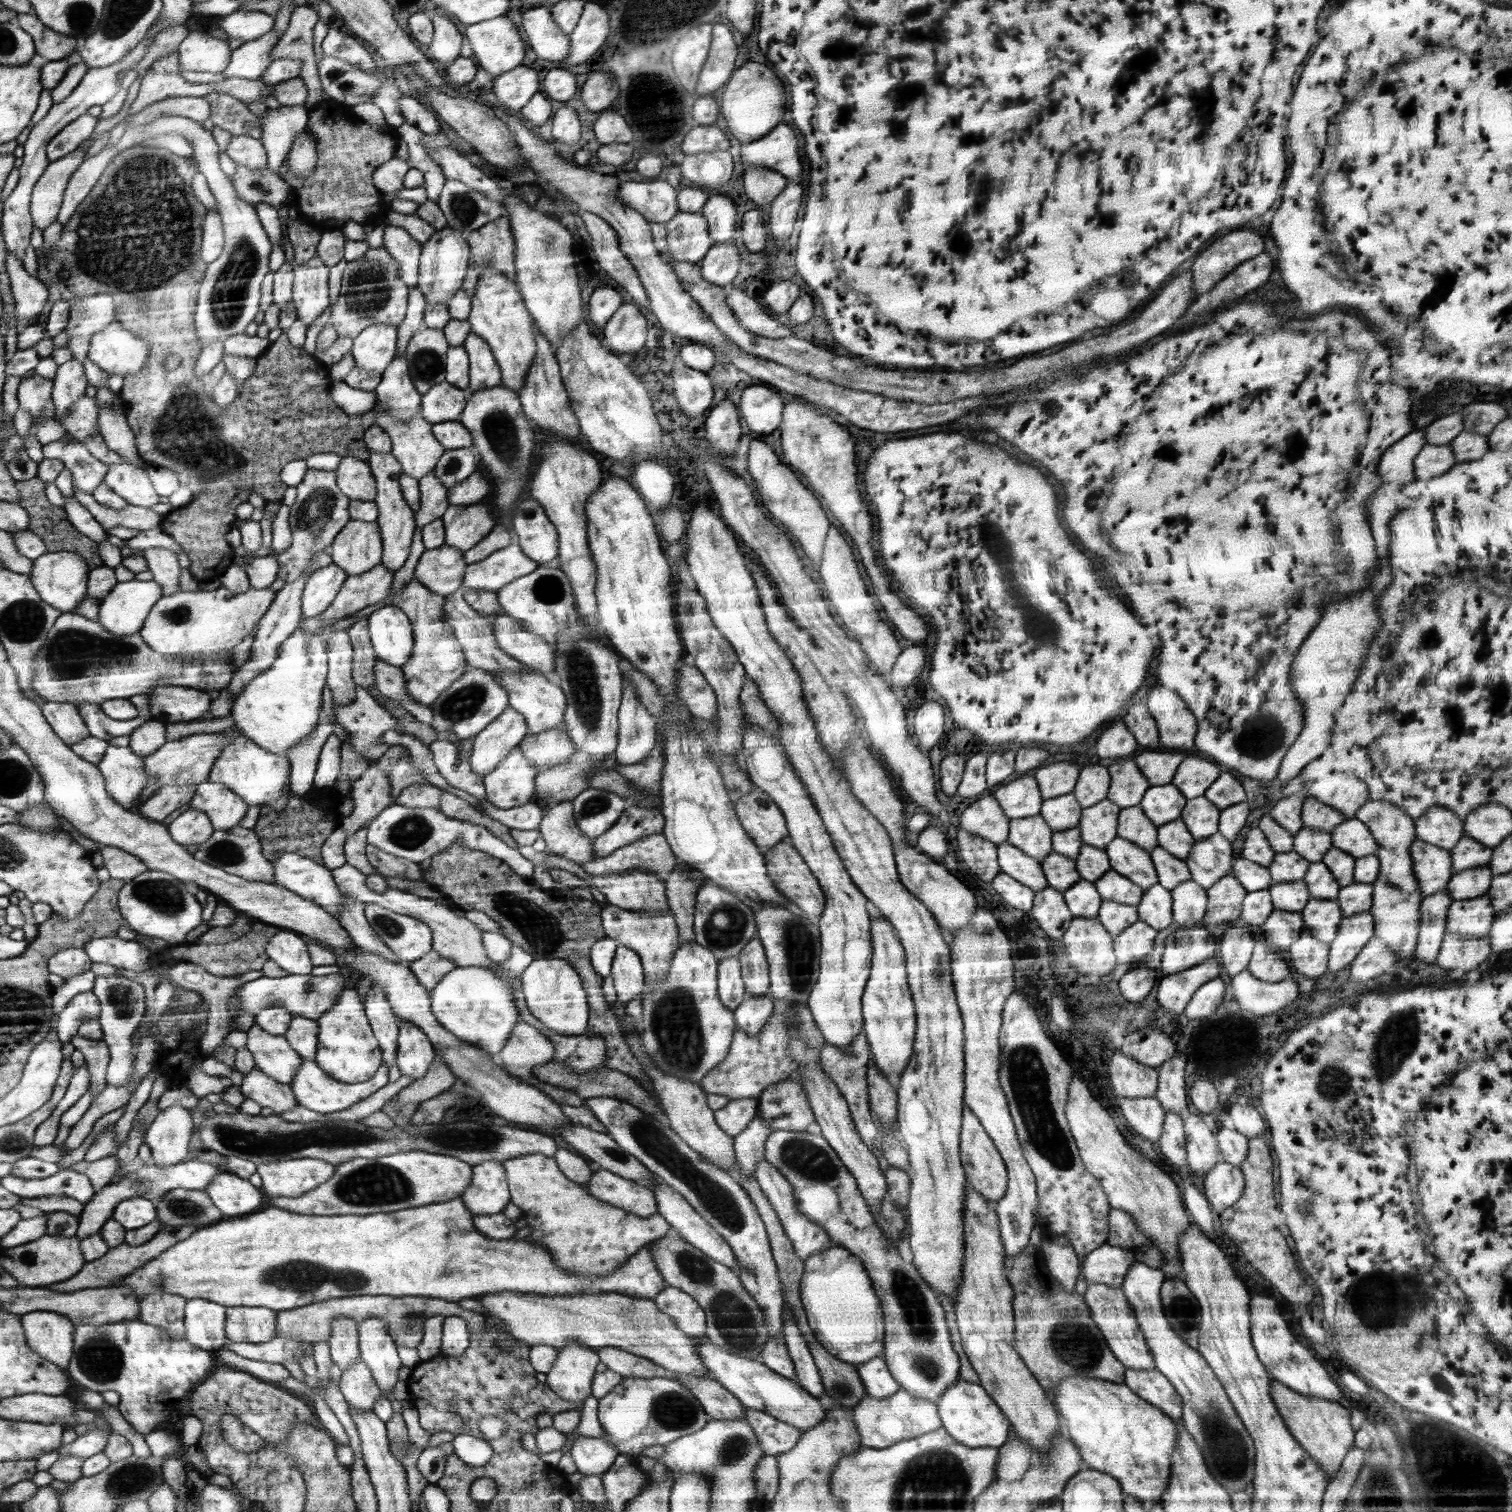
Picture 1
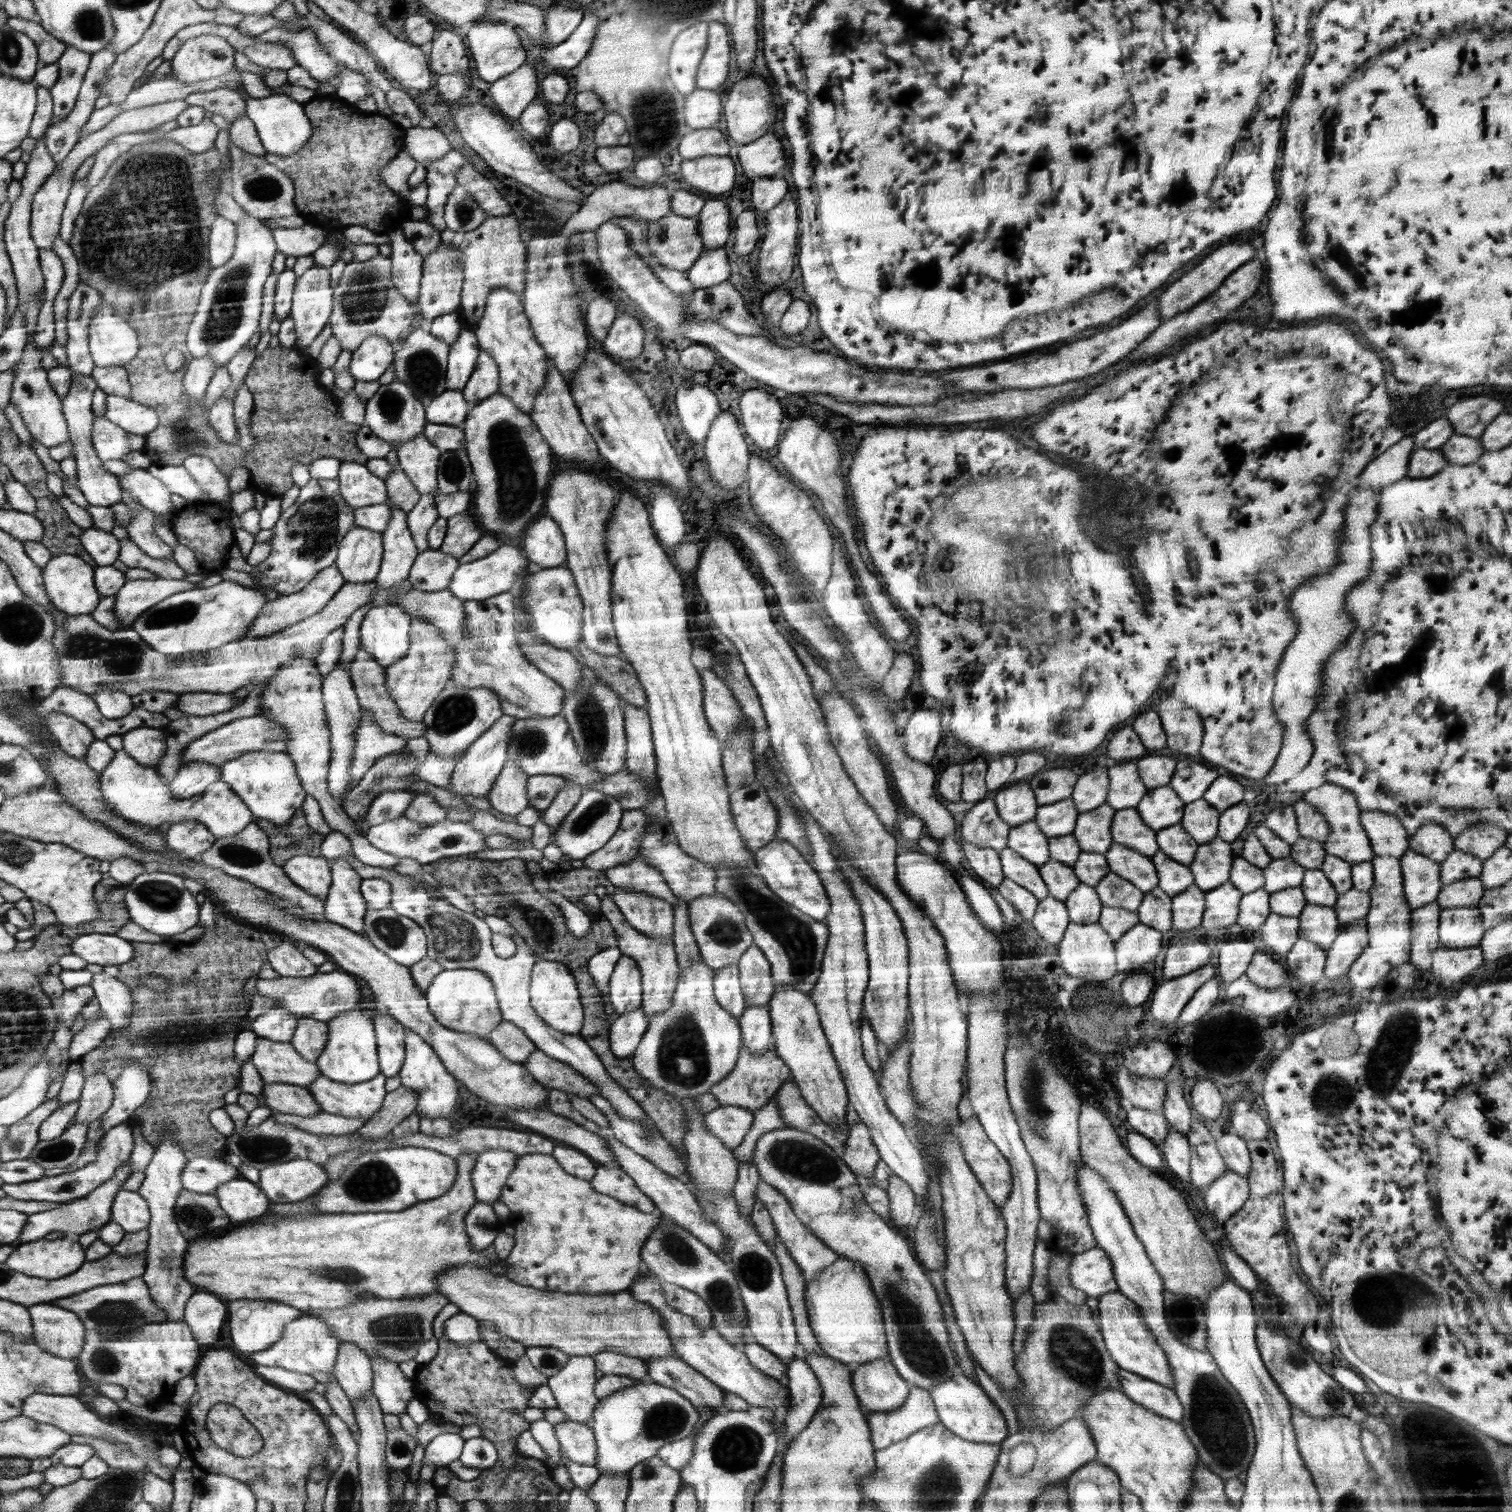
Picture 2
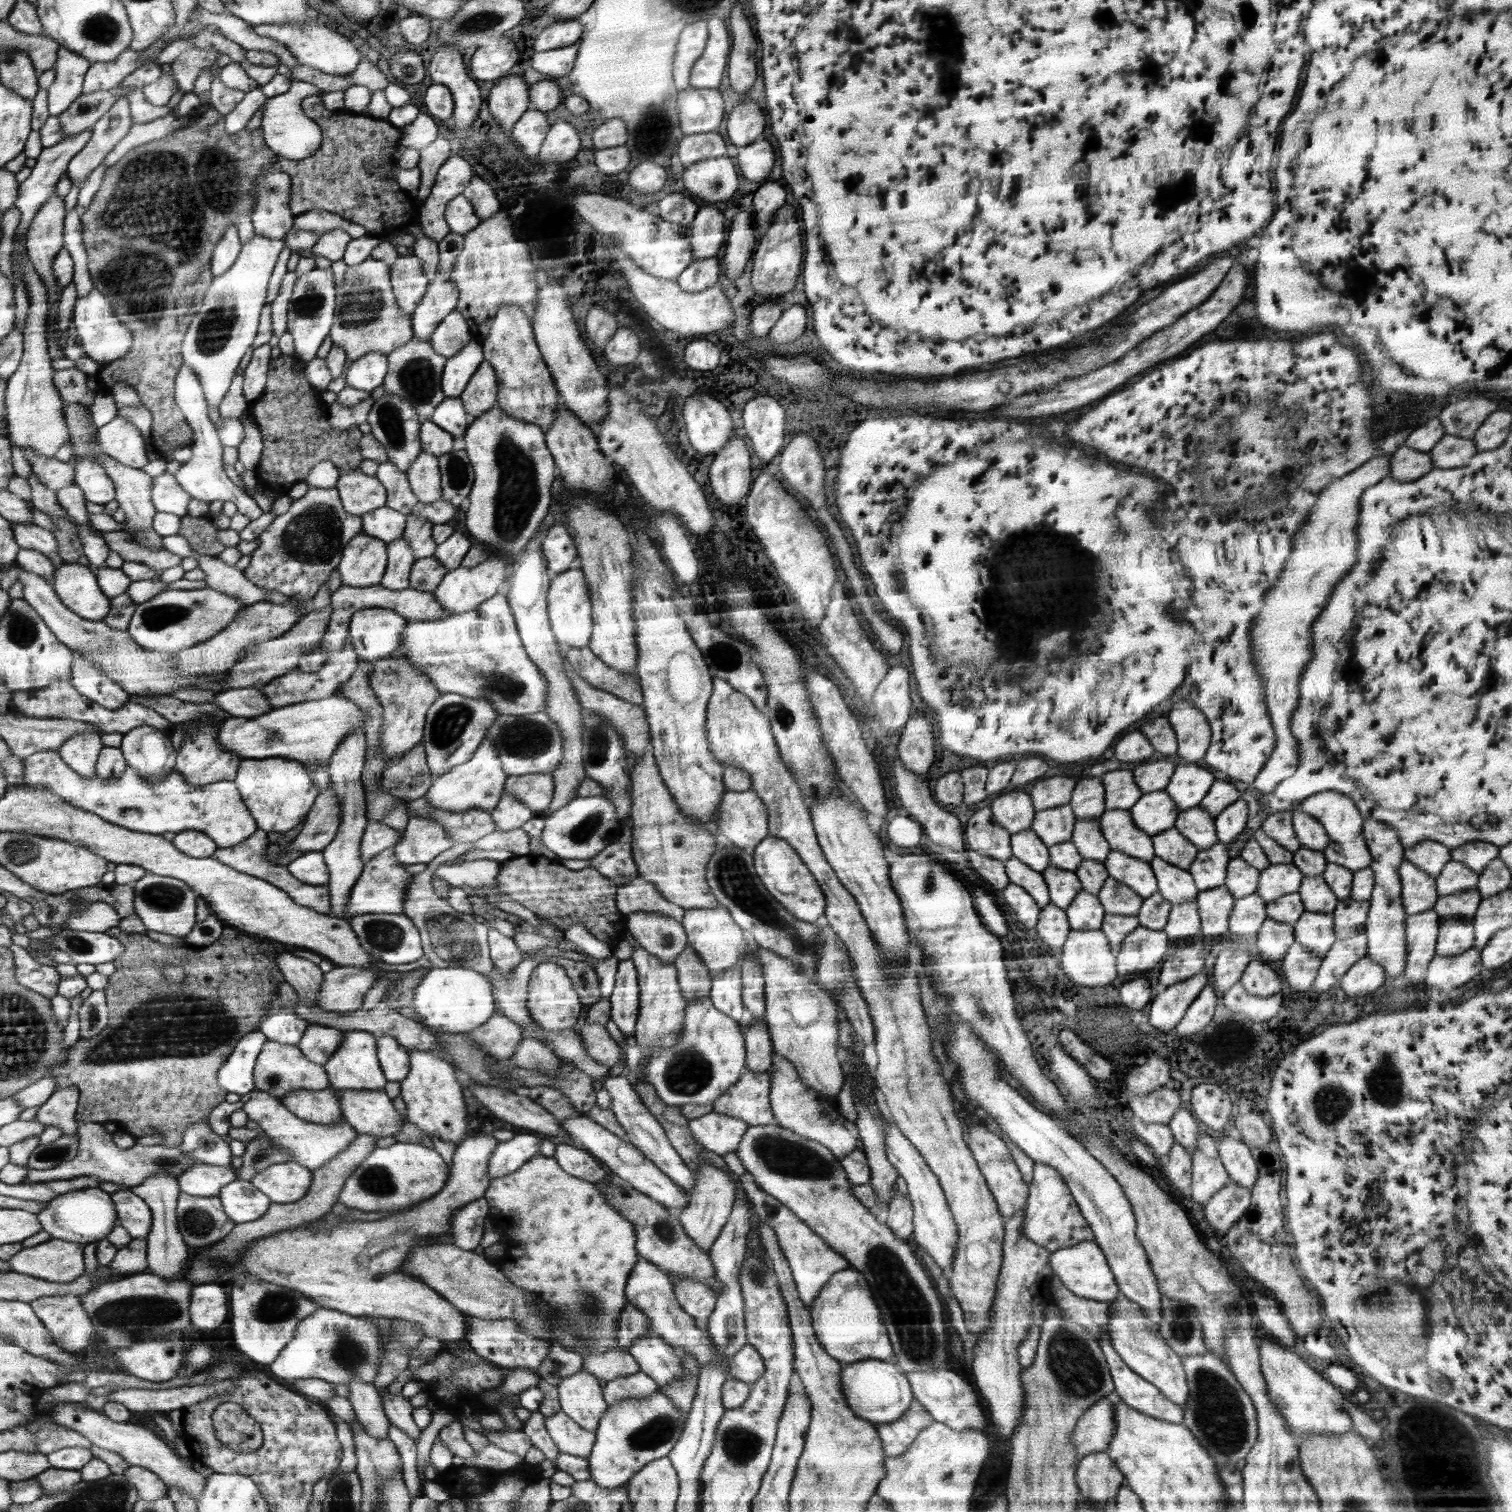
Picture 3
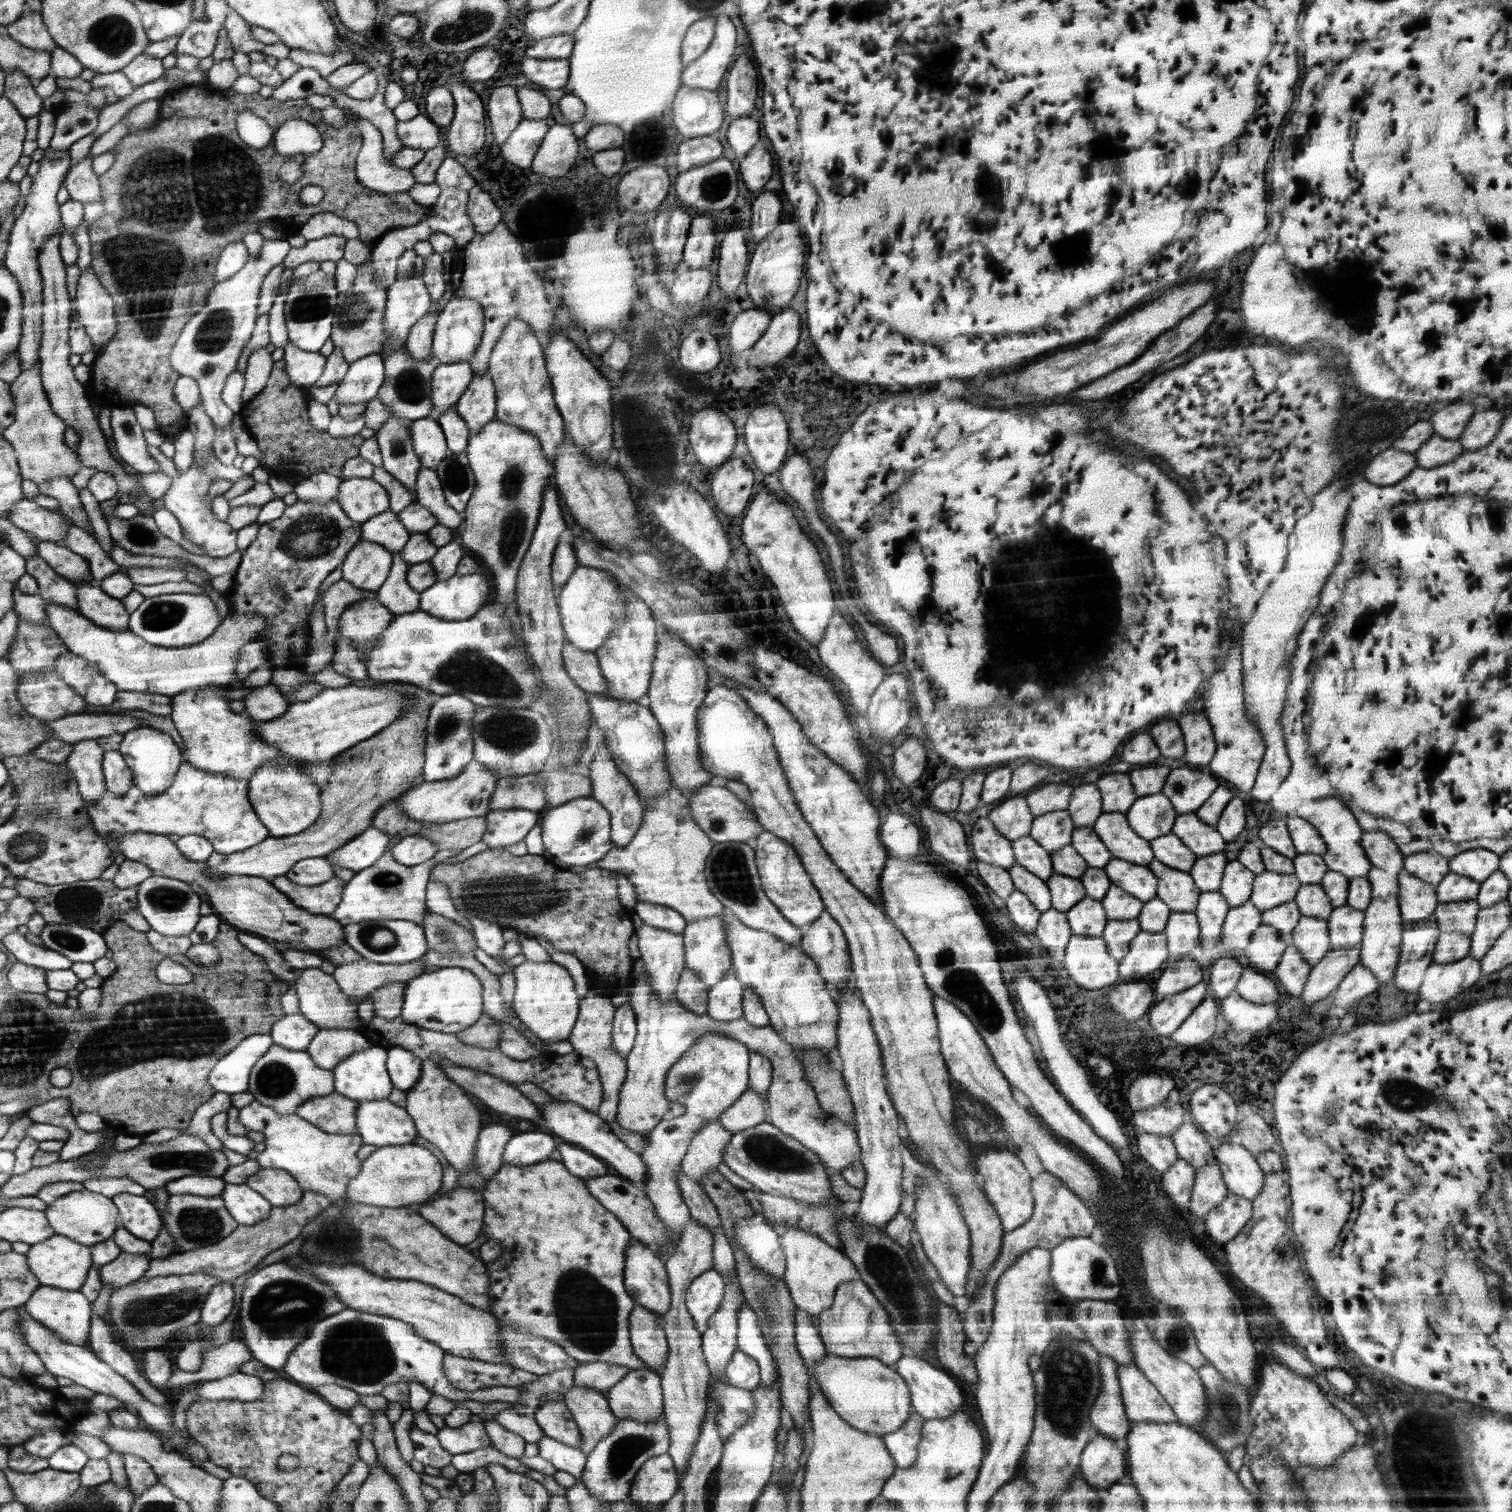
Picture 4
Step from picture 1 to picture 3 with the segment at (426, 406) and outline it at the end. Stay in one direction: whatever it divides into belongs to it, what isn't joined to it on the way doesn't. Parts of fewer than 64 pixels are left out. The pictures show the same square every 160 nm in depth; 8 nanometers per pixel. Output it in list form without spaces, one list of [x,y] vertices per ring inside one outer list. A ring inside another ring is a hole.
[[[447,397],[435,408],[434,414],[422,420],[432,421],[446,432],[456,436],[464,436],[470,423],[470,418],[465,411],[460,397]]]

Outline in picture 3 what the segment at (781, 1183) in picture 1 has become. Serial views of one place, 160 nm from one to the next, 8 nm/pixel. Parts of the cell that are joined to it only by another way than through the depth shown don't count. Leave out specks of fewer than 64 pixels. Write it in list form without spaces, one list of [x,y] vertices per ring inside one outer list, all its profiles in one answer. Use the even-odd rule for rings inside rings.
[[[747,1172],[738,1177],[742,1189],[746,1192],[746,1196],[748,1196],[748,1200],[762,1224],[766,1224],[766,1226],[770,1226],[774,1230],[779,1240],[780,1249],[783,1250],[784,1256],[790,1262],[800,1300],[805,1305],[810,1306],[818,1298],[820,1290],[826,1286],[831,1276],[835,1272],[851,1269],[851,1262],[846,1257],[836,1253],[834,1249],[830,1249],[827,1241],[812,1232],[812,1229],[799,1217],[796,1217],[791,1209],[788,1209],[786,1205],[782,1205],[775,1197],[764,1192],[763,1189],[760,1189],[759,1184],[756,1184],[754,1177],[750,1173]]]

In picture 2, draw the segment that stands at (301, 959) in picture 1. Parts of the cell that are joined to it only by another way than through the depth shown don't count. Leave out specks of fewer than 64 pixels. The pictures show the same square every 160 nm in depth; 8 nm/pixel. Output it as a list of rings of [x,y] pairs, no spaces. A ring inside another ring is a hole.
[[[284,938],[282,943],[272,948],[267,959],[270,966],[281,977],[310,978],[312,975],[318,974],[317,965],[312,964],[303,952],[296,950],[292,939]]]

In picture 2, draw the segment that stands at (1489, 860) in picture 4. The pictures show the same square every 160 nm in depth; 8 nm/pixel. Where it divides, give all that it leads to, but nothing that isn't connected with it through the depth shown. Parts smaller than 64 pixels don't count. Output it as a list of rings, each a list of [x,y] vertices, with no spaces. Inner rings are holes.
[[[1492,823],[1474,824],[1469,827],[1453,838],[1455,849],[1473,854],[1482,862],[1504,846],[1509,836],[1506,834],[1506,830],[1502,830],[1502,828],[1498,828],[1498,825]]]

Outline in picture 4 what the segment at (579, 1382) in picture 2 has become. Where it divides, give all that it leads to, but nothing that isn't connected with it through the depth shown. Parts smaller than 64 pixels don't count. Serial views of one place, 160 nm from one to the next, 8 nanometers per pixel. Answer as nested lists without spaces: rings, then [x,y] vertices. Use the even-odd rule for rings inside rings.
[[[573,1386],[565,1392],[563,1401],[582,1432],[583,1444],[580,1450],[590,1454],[596,1443],[610,1435],[618,1422],[615,1413],[611,1411],[610,1401],[596,1389],[579,1386]]]

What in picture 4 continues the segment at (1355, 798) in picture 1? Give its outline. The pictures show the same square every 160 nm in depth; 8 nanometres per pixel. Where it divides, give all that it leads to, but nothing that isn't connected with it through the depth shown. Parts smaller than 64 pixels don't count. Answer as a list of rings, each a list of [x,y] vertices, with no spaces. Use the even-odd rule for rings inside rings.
[[[1330,797],[1306,801],[1297,808],[1297,815],[1307,820],[1328,847],[1350,846],[1361,840],[1359,822],[1340,800]]]

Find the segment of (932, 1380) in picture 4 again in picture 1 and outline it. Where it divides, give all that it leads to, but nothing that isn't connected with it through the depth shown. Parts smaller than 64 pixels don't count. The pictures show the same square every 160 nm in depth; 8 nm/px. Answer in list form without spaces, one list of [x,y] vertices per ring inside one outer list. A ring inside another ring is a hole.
[[[961,1380],[955,1386],[950,1387],[937,1404],[943,1429],[962,1444],[970,1448],[998,1448],[1008,1440],[1008,1428],[1011,1422],[1008,1422],[1007,1415],[995,1403],[995,1399],[983,1385]]]

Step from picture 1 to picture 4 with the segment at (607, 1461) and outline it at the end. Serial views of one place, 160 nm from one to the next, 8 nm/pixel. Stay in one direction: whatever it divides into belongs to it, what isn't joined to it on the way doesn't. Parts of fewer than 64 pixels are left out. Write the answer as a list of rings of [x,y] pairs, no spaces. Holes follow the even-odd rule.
[[[563,1400],[542,1401],[536,1409],[535,1419],[545,1436],[559,1440],[562,1444],[572,1448],[581,1448],[582,1432]]]

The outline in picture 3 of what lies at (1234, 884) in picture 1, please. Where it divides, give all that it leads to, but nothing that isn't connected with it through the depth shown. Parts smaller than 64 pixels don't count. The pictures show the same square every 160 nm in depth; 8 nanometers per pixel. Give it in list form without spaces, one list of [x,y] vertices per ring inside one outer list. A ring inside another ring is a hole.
[[[1224,884],[1213,889],[1199,891],[1196,900],[1201,918],[1203,936],[1225,936],[1228,931],[1235,898]]]

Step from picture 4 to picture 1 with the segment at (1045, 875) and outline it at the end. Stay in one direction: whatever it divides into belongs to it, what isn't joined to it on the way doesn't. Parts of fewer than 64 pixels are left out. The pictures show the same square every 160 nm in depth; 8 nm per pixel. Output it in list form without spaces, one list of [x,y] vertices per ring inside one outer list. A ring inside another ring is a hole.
[[[1039,814],[1020,819],[1009,819],[1007,842],[1036,861],[1044,861],[1052,850],[1053,830]]]

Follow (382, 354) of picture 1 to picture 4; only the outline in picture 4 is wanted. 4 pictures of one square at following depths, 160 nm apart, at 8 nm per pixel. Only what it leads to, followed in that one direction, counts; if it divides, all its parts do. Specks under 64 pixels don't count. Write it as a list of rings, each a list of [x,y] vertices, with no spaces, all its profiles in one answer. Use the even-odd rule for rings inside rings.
[[[368,355],[350,363],[345,378],[338,383],[334,397],[342,403],[367,403],[379,395],[386,382],[386,360]]]

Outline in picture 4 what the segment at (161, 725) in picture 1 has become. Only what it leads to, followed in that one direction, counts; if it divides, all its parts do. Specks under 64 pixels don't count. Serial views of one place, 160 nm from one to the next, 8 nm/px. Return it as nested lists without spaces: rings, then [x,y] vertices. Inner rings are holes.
[[[147,726],[126,732],[123,736],[119,752],[132,772],[136,788],[148,796],[167,791],[175,783],[175,776],[183,765],[182,750],[176,742],[168,734]]]

